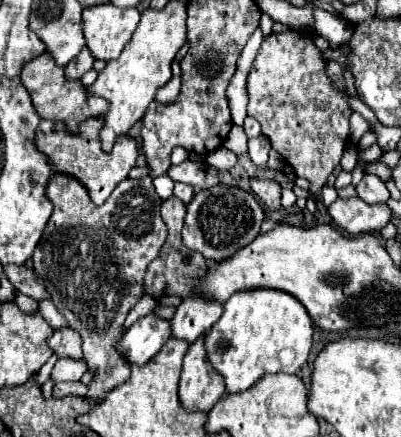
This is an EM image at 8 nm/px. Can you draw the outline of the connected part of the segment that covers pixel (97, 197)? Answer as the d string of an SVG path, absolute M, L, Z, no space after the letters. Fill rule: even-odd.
M92 117L92 119L86 121L86 127L82 125L78 131L70 131L64 121L44 119L40 123L40 129L36 131L36 145L40 145L40 149L44 149L52 157L52 163L56 165L56 171L70 173L78 181L82 181L82 185L90 191L90 197L96 205L102 205L110 197L114 187L122 179L128 177L130 169L136 167L136 161L140 157L138 139L128 135L128 133L116 139L112 151L104 151L102 141L100 141L102 125L104 125L102 117Z

